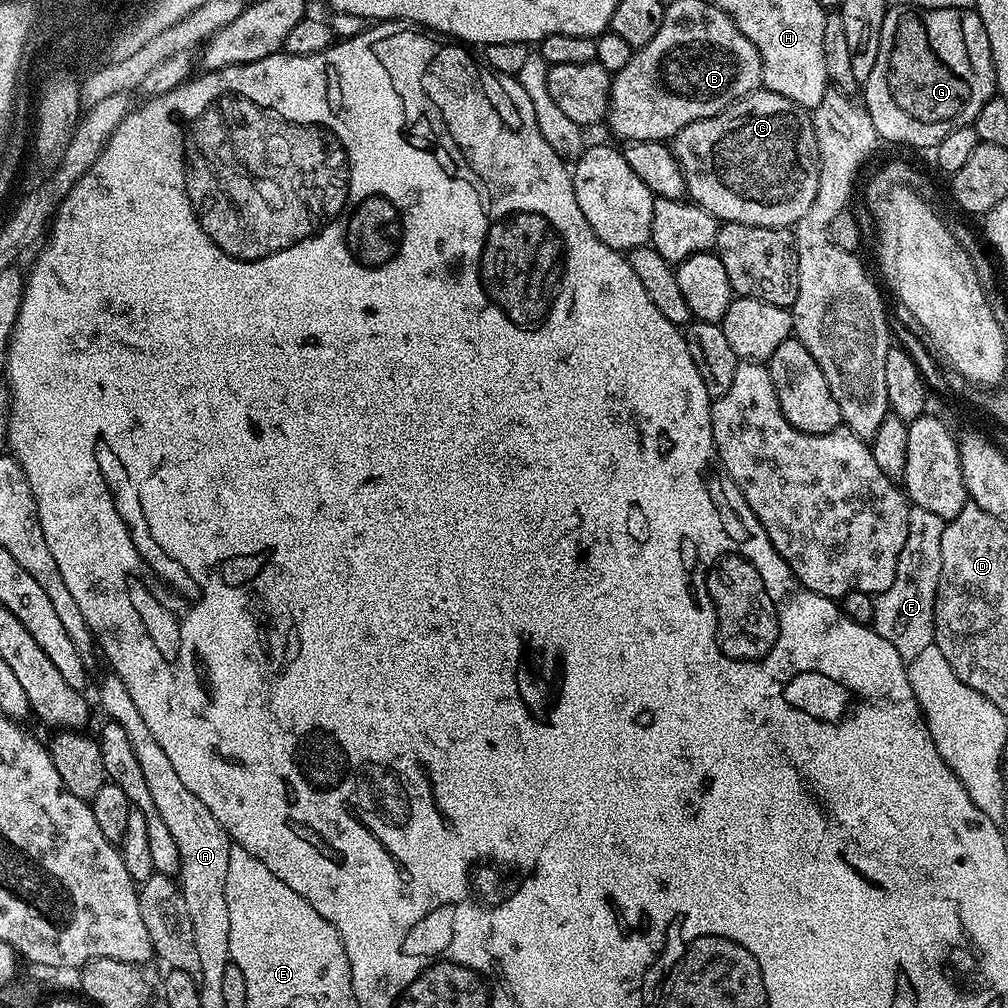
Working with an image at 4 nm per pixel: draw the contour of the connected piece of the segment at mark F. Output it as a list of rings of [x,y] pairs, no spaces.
[[[915,506],[908,510],[908,533],[906,542],[902,546],[902,554],[898,554],[898,566],[894,574],[894,582],[886,591],[875,597],[874,618],[871,627],[876,629],[894,650],[905,661],[913,660],[921,650],[926,650],[936,639],[934,630],[934,602],[938,590],[938,578],[942,574],[942,534],[944,533],[945,520],[938,518],[938,514],[930,514],[930,510],[922,510]]]

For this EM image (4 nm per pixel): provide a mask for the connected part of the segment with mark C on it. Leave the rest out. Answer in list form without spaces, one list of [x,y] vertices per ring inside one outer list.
[[[757,90],[750,95],[744,96],[741,100],[735,100],[726,110],[722,110],[716,116],[702,118],[698,122],[690,122],[670,141],[672,153],[680,164],[684,175],[684,190],[687,199],[693,204],[702,206],[715,216],[717,221],[725,224],[745,224],[746,226],[762,226],[763,228],[786,228],[791,229],[806,214],[810,208],[810,202],[814,202],[814,194],[818,192],[818,178],[820,177],[820,166],[816,155],[816,141],[812,139],[812,118],[805,109],[798,107],[790,98],[782,98],[782,94],[774,94],[767,90]]]

